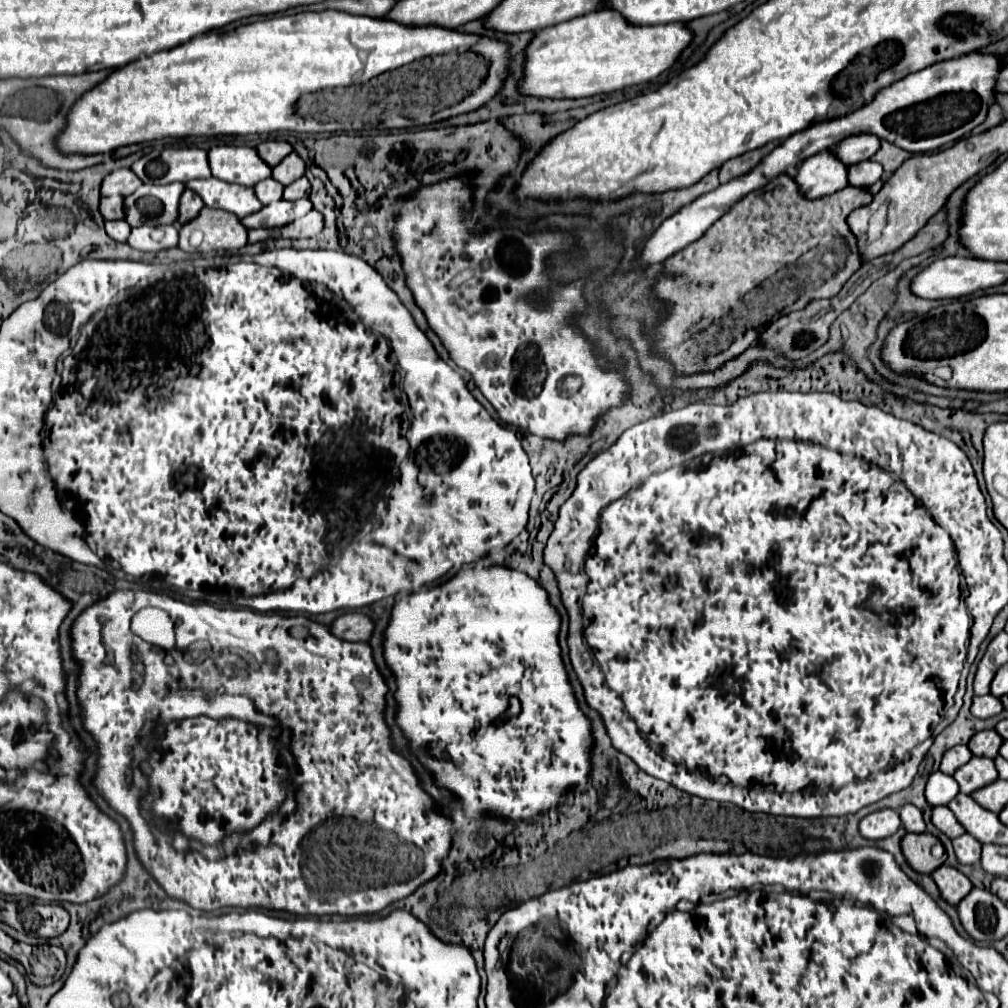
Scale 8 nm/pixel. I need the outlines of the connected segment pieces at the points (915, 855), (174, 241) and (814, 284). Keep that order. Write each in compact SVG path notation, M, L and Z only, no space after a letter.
M906 833L902 839L902 853L910 867L918 873L932 873L938 869L944 861L938 861L930 855L932 845L938 843L938 839L930 833Z
M140 225L134 227L128 241L138 251L162 251L178 245L178 229L174 225Z
M780 175L772 179L766 189L758 189L734 203L700 239L666 261L664 271L674 277L660 279L656 295L668 299L672 311L670 317L654 329L658 351L674 363L678 373L712 371L756 343L762 335L762 327L770 325L776 317L802 309L814 299L836 295L862 265L858 239L850 231L846 219L854 207L862 207L870 201L872 193L866 187L854 187L854 199L846 197L846 189L820 199L808 199L800 193L794 177Z

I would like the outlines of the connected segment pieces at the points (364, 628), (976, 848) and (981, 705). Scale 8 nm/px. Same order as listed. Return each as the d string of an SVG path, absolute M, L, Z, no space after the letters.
M344 613L330 625L330 631L346 641L368 641L372 629L374 623L364 613Z
M964 833L964 835L956 837L952 843L954 843L954 851L956 851L956 857L960 863L972 865L972 863L980 861L980 843L972 835Z
M982 695L982 697L974 697L974 703L972 703L972 715L978 717L978 719L986 719L986 717L992 717L992 715L998 715L1002 711L1002 701L994 695Z

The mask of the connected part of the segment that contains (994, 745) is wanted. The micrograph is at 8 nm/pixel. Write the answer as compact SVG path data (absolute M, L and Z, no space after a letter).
M986 729L986 731L978 731L970 739L968 747L978 757L990 757L990 759L994 759L998 755L998 749L1000 749L1002 743L1004 743L1004 739L994 729Z

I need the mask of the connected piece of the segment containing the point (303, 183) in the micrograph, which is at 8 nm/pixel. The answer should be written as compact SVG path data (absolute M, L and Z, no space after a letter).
M306 177L296 179L294 183L284 187L284 199L302 199L302 197L310 197L310 181Z

